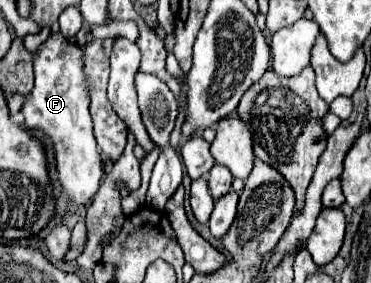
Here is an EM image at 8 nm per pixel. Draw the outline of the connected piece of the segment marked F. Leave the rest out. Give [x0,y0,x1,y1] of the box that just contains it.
[23,33,103,203]

